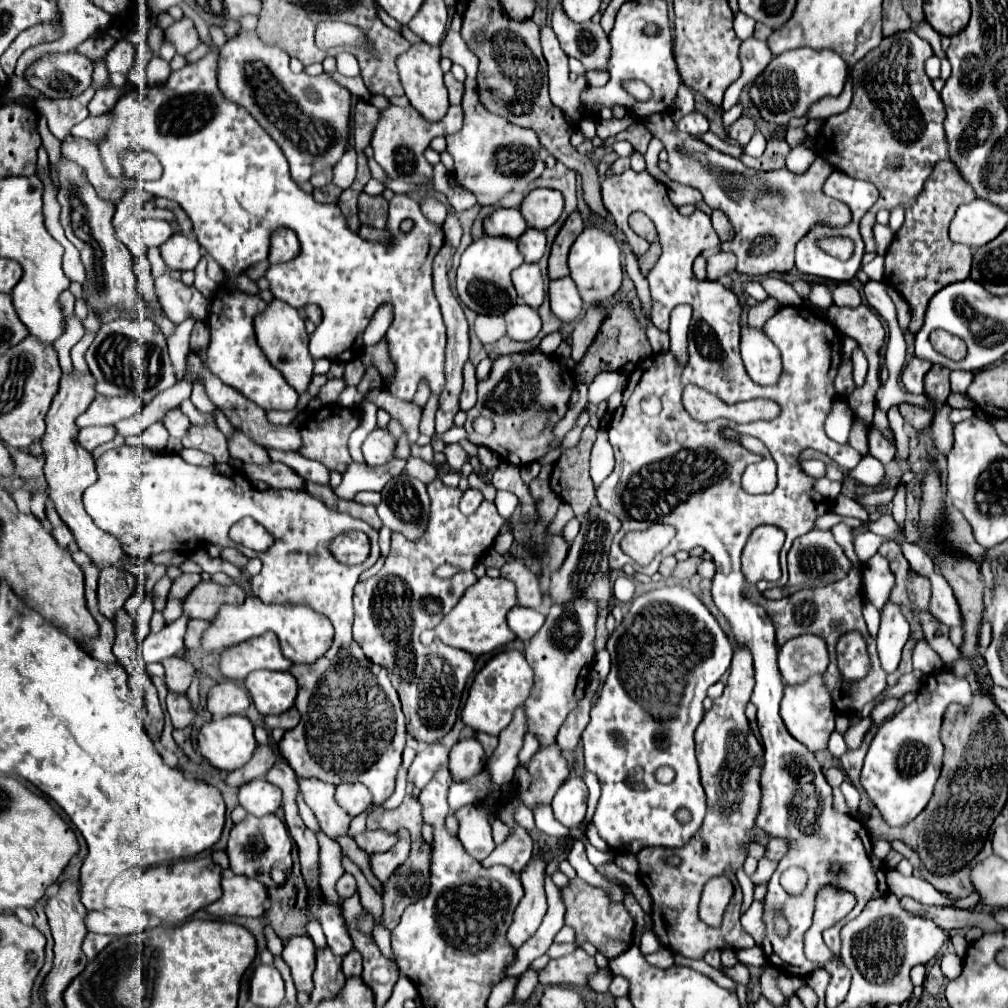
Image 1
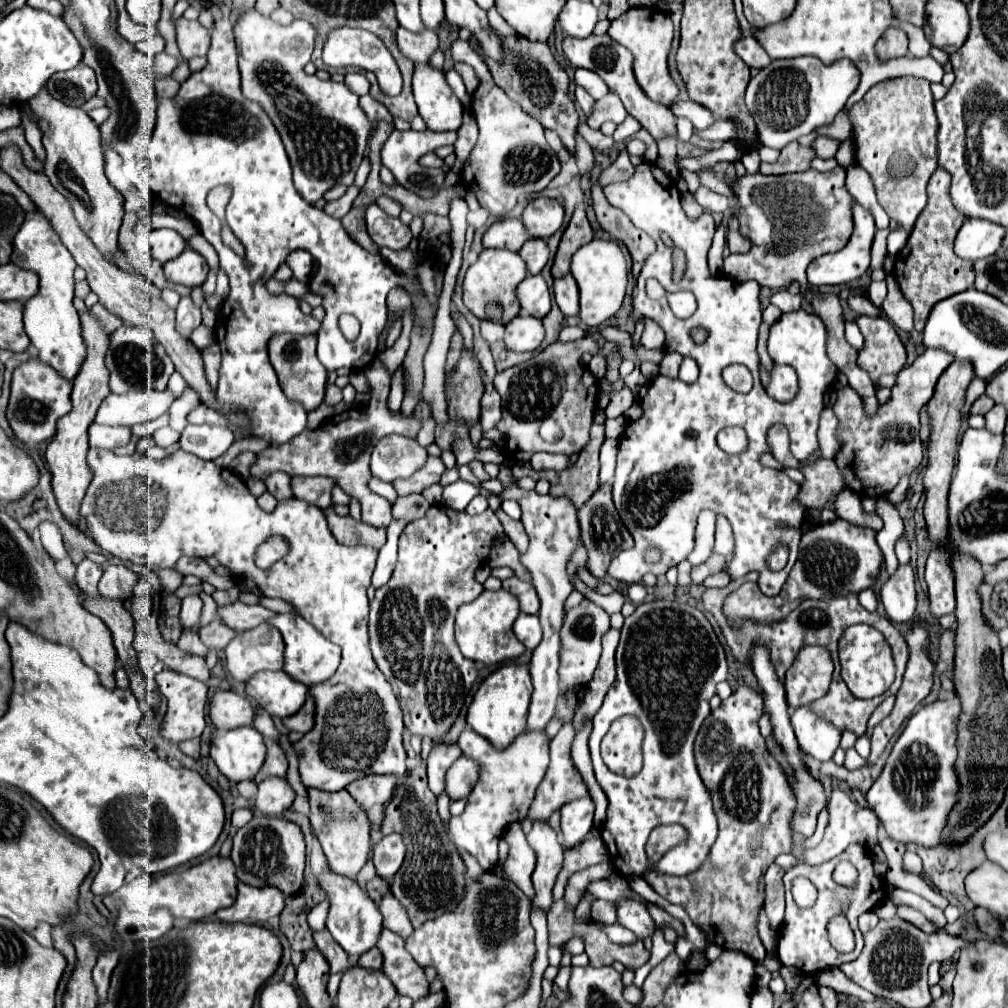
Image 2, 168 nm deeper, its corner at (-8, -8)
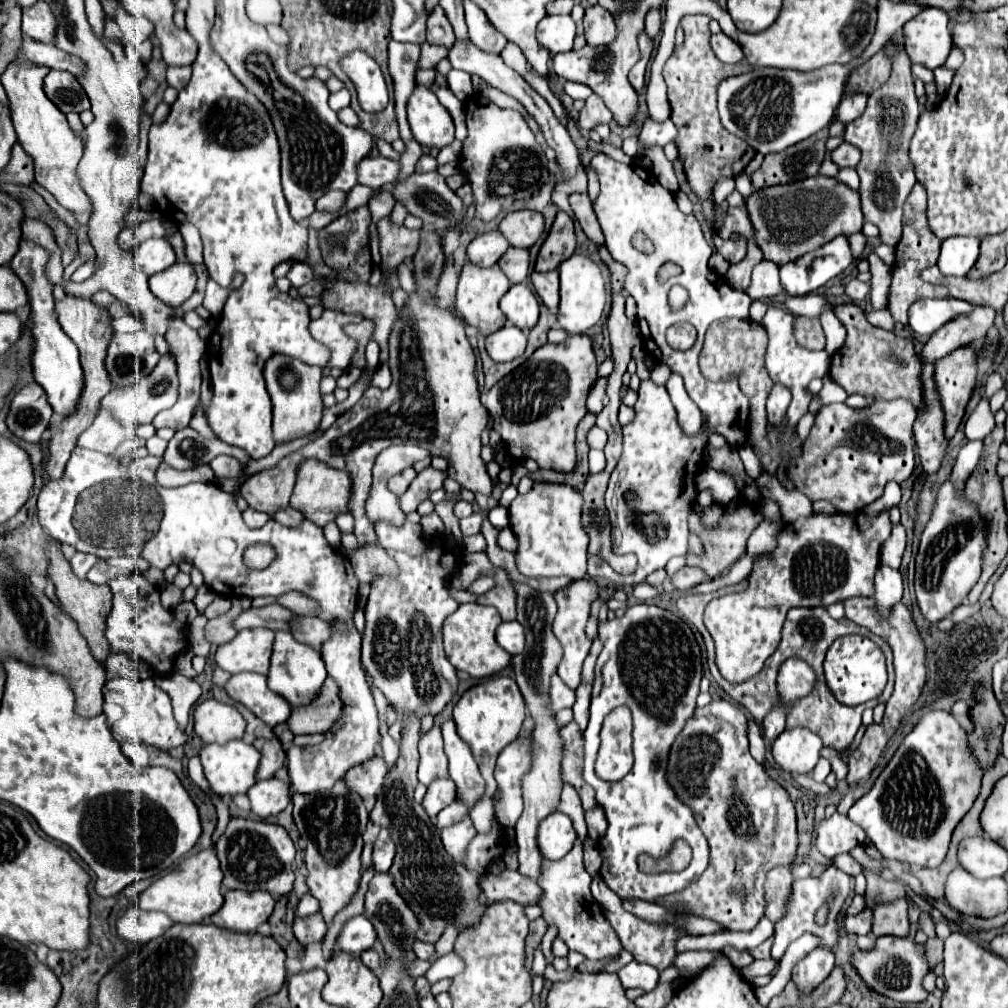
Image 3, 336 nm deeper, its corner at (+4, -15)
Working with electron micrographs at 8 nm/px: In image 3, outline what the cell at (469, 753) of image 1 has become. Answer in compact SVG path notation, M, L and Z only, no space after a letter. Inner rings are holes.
M437 779L427 787L427 795L421 805L427 811L427 815L433 819L443 807L455 801L455 795L457 795L457 787L451 779Z

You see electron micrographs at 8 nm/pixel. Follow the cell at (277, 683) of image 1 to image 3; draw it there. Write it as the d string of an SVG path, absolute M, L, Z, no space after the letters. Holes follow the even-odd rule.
M237 673L225 683L225 691L231 699L243 703L269 727L275 727L289 719L291 705L267 687L267 677L259 673Z

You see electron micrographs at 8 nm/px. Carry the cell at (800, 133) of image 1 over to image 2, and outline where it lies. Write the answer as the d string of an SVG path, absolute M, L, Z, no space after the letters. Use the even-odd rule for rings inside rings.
M825 136L817 138L817 140L811 144L811 148L815 150L815 156L817 156L817 158L823 158L823 160L827 160L827 158L835 158L837 146L839 146L839 140L825 138Z

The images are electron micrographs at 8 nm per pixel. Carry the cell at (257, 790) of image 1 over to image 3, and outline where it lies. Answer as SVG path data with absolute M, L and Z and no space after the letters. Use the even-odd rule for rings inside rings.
M277 777L257 781L247 791L247 795L251 799L251 811L257 817L261 817L261 819L279 815L289 805L289 801L291 801L289 783L287 781L281 781Z

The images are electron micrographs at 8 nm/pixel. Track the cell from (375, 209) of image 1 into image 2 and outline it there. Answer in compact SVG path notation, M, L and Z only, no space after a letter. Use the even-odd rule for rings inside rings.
M371 204L367 208L365 222L367 222L369 236L377 246L399 250L399 248L405 248L413 238L407 224L403 224L399 218L385 214L377 204Z

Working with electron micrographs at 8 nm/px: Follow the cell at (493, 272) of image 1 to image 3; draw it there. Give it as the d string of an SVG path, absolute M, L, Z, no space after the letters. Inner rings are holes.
M465 263L459 285L457 285L457 303L455 307L461 311L465 323L477 327L483 335L491 335L505 325L505 315L499 309L499 299L509 291L511 283L505 279L505 273L499 265L493 267L475 267L473 263Z

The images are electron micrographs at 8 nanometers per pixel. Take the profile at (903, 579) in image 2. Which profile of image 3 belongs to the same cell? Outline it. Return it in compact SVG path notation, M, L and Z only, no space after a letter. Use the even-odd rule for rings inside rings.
M879 565L875 573L875 601L881 615L889 615L891 607L901 601L903 577L899 569L889 565Z

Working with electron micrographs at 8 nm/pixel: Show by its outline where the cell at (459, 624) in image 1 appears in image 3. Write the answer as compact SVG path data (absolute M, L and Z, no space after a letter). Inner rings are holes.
M477 603L459 605L459 609L451 617L447 617L447 623L443 625L443 645L451 665L457 671L465 671L475 679L491 677L503 671L511 663L511 655L495 641L495 629L499 627L499 623L501 619L495 607L485 607Z

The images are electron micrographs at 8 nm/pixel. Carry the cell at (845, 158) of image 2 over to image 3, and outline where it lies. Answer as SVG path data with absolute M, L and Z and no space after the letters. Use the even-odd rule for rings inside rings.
M841 143L835 151L831 151L831 159L839 167L855 167L861 159L861 151L857 147L853 147L851 143Z

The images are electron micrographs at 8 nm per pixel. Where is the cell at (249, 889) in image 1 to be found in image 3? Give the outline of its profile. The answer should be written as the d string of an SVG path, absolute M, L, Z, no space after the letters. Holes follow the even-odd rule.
M227 891L223 907L211 917L211 923L229 931L249 933L269 919L273 905L275 899L267 891Z

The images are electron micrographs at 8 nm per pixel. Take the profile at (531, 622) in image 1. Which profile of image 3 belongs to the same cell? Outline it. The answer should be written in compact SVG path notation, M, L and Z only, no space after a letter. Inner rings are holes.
M509 621L509 623L501 623L497 627L497 635L495 635L497 643L511 655L517 655L523 651L525 647L525 635L523 635L523 627L517 621Z

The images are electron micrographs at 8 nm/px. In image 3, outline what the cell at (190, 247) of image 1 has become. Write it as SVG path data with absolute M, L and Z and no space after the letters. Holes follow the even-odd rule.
M175 263L175 267L169 267L167 271L149 277L149 289L165 305L179 307L193 295L195 281L197 277L191 265Z

